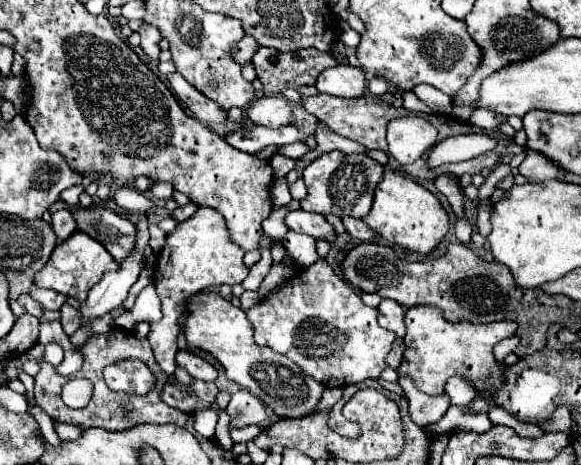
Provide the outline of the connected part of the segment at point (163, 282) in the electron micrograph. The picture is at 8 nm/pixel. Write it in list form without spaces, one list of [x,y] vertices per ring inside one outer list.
[[[197,207],[197,211],[187,221],[179,223],[177,229],[167,235],[165,247],[159,251],[155,265],[155,289],[161,299],[163,319],[150,323],[147,336],[159,367],[167,375],[175,373],[177,333],[181,331],[179,319],[185,313],[185,299],[207,287],[241,283],[249,273],[249,269],[243,263],[243,255],[243,249],[229,239],[223,215],[219,215],[213,207]]]

